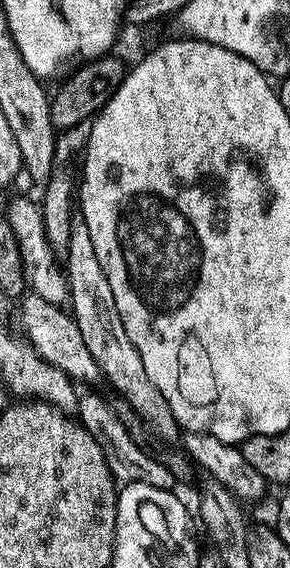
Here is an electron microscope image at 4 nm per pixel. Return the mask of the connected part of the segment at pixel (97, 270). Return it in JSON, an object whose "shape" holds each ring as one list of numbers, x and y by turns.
{"shape":[[81,215,72,219,72,239,68,239,64,254,64,272,70,287,69,312,76,327,80,327,84,347,88,347,92,359,96,359,102,377,110,380,111,387,143,417,141,420,158,437,169,443,177,442,178,433,180,437,178,420,172,415,164,395,156,391,156,383,148,379,144,359,140,359,140,351,136,351,132,339,128,339,128,331,124,331,120,311,116,311,116,303,112,299,112,286,104,275,104,267,100,267,100,259,96,259,96,247,92,247,92,235,88,235,88,223,84,223]]}

